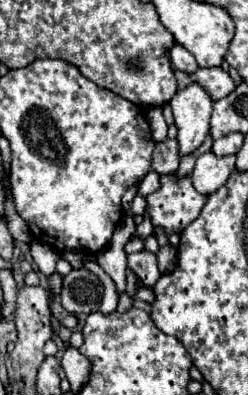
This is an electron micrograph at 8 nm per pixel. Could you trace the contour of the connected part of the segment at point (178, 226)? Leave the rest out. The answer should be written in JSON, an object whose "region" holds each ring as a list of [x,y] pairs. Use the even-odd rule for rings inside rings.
{"region":[[[177,172],[161,174],[159,182],[159,190],[145,198],[145,214],[151,218],[153,228],[161,228],[167,236],[183,232],[199,216],[207,196],[193,188],[189,176],[177,178]]]}

